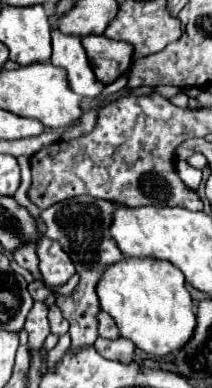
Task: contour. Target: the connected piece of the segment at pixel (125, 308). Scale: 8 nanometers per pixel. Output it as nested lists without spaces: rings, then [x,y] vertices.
[[[125,257],[121,263],[111,265],[101,281],[97,283],[97,295],[101,301],[101,309],[109,313],[121,333],[121,337],[127,337],[139,347],[141,351],[155,355],[155,357],[167,357],[179,349],[183,349],[195,335],[195,311],[193,311],[193,301],[189,291],[185,289],[185,277],[183,273],[169,265],[167,261],[135,261]]]

